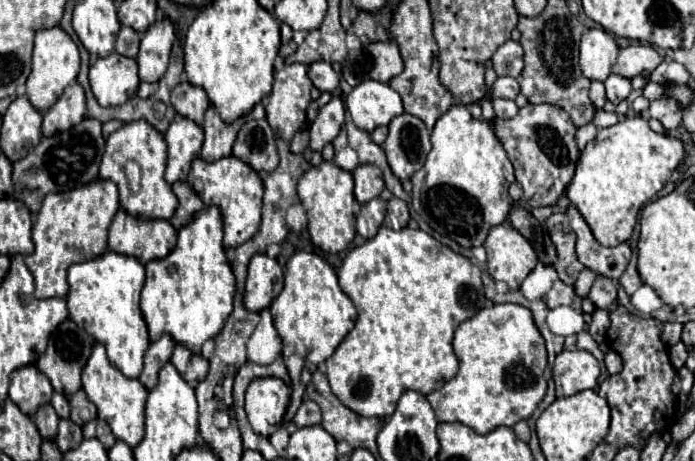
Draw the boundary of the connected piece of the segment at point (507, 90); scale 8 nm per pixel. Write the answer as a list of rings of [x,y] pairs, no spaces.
[[[498,77],[492,85],[492,97],[500,99],[516,99],[518,95],[518,81],[512,77]]]

